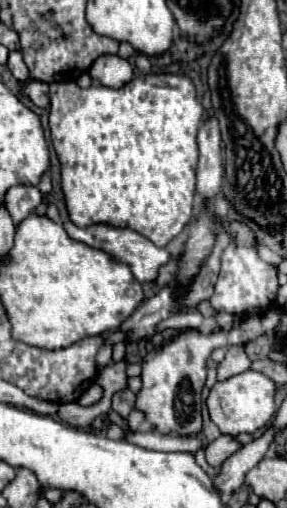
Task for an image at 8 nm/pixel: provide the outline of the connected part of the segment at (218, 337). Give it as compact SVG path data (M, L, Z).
M195 329L181 333L179 337L171 339L167 345L153 349L143 359L141 381L143 387L137 393L135 409L145 413L145 419L161 433L179 433L179 435L199 435L203 427L203 399L201 391L205 385L207 373L207 359L215 347L227 345L227 337L223 331L215 331L203 335Z

